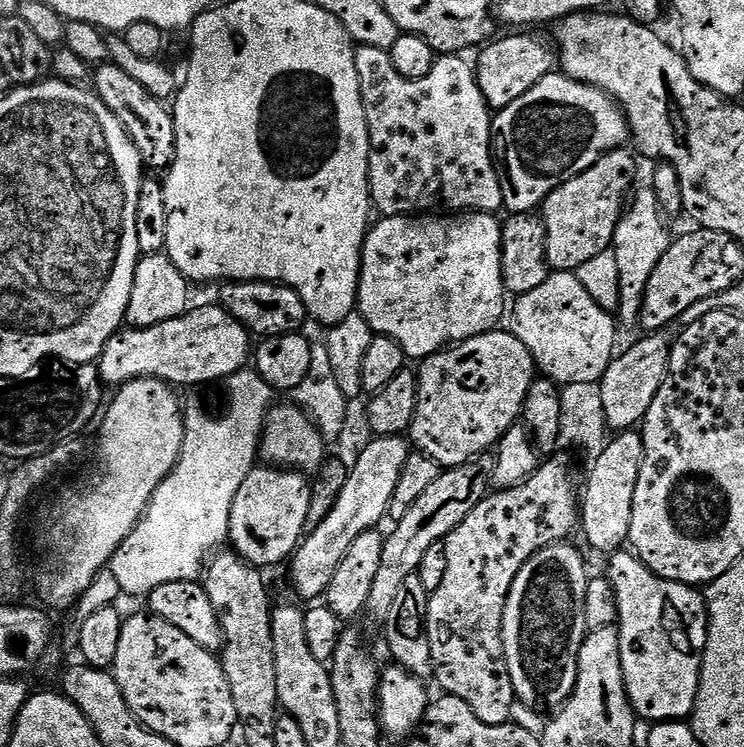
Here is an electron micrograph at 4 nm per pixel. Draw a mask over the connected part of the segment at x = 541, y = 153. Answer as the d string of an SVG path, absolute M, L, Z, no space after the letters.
M563 74L542 78L534 90L526 90L522 98L499 109L492 118L492 150L502 186L504 208L512 214L539 209L555 188L582 174L582 170L594 166L598 158L602 158L605 152L613 152L621 147L629 136L628 121L624 119L620 105L601 88L595 84L583 84L581 80L571 80Z

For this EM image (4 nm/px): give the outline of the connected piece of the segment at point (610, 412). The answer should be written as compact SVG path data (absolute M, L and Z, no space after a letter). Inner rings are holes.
M648 334L637 339L636 344L623 349L624 353L613 359L605 374L599 380L602 390L605 422L609 429L617 433L635 429L650 410L654 394L662 386L668 373L668 359L672 353L669 337L664 334ZM616 428L616 429L614 429Z

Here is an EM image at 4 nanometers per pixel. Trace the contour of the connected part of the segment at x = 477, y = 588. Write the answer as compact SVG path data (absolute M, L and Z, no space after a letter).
M553 454L543 461L537 467L536 472L526 482L522 482L513 488L502 488L499 490L489 491L482 502L478 502L478 506L474 506L474 510L470 510L470 514L466 514L466 518L462 518L462 522L458 522L458 526L442 541L446 550L446 578L442 578L442 586L438 586L438 590L434 590L428 597L428 613L424 619L424 626L428 633L428 641L430 642L430 654L432 655L432 671L434 680L441 684L443 691L454 698L462 698L462 702L466 702L466 706L470 706L470 710L474 710L474 714L482 722L486 722L490 726L498 726L511 721L511 706L517 701L516 691L510 682L510 670L508 663L504 657L504 639L502 638L502 618L506 610L506 598L510 594L510 586L514 582L514 578L518 574L518 570L522 570L525 562L547 544L564 542L569 539L568 535L572 531L577 531L580 523L580 496L578 495L578 484L576 488L576 476L572 473L572 464L566 457L560 456L564 454Z

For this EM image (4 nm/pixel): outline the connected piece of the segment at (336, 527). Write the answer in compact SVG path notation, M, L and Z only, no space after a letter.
M376 436L361 450L360 457L351 461L345 486L337 494L334 508L319 523L318 530L305 535L290 557L292 584L301 601L319 601L316 599L319 596L321 599L327 593L330 582L334 582L334 574L338 566L342 566L346 550L354 546L354 538L373 531L376 523L387 517L390 498L394 498L409 451L410 444L404 436Z

